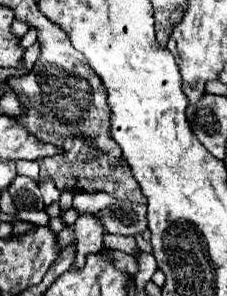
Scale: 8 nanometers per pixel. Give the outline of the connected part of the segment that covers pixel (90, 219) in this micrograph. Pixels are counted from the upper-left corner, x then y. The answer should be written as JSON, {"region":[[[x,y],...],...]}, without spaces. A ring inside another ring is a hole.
{"region":[[[80,214],[78,220],[72,224],[76,232],[76,262],[74,268],[82,268],[88,254],[96,254],[104,246],[104,226],[92,214]]]}

